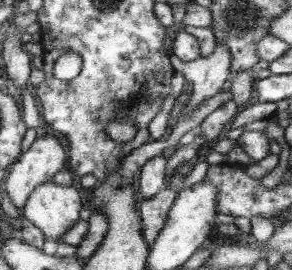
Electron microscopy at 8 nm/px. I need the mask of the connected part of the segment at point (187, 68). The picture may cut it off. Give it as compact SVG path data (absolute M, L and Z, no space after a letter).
M216 42L215 45L212 54L194 61L184 62L176 55L173 56L173 68L178 69L189 85L190 99L184 114L204 100L219 94L222 85L231 79L230 49L224 43Z

